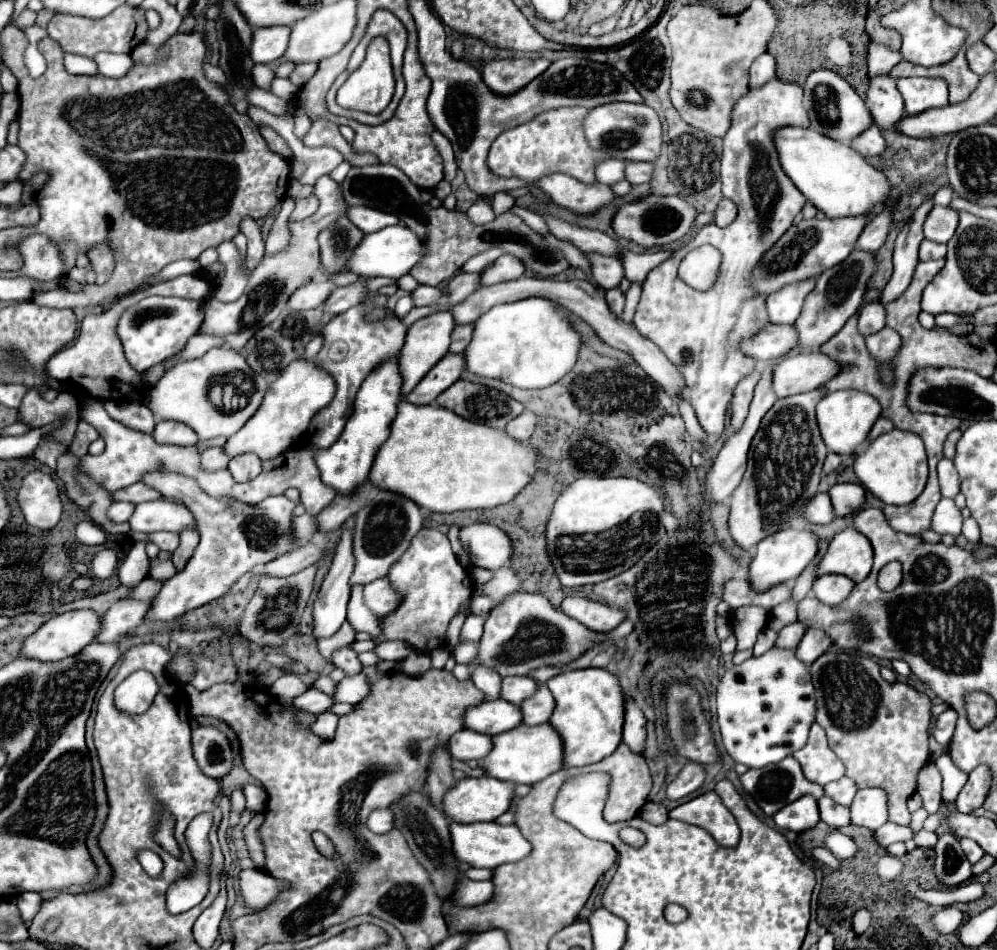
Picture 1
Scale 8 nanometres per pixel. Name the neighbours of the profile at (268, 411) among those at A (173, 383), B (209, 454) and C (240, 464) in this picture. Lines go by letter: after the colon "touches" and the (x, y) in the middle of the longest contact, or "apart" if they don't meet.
A: touches (254, 412)
B: touches (225, 452)
C: touches (248, 452)

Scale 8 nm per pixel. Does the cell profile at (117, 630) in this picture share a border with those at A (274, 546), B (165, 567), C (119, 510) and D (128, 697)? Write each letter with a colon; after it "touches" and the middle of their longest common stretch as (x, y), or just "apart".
A: touches (150, 608)
B: apart
C: apart
D: apart

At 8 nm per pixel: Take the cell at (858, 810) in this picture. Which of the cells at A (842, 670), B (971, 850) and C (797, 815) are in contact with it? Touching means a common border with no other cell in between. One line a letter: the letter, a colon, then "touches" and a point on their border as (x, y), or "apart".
A: touches (885, 794)
B: apart
C: apart

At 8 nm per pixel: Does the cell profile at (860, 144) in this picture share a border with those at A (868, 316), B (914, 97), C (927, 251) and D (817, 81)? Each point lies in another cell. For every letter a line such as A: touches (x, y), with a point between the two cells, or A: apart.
A: apart
B: apart
C: apart
D: touches (860, 133)

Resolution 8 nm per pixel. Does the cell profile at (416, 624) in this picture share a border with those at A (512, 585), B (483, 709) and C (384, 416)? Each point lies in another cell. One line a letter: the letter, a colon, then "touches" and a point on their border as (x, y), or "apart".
A: touches (471, 592)
B: apart
C: apart

